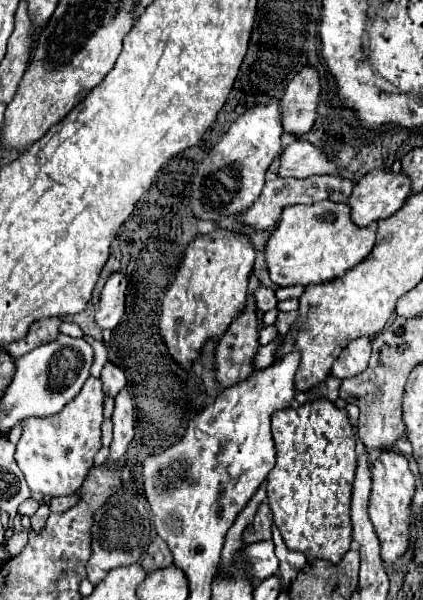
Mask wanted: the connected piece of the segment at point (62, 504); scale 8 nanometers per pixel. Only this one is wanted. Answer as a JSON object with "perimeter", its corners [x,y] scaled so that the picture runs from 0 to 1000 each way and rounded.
{"perimeter":[[[177,822],[177,825],[163,825],[163,828],[125,828],[125,832],[116,835],[116,848],[121,848],[125,855],[154,855],[154,852],[163,852],[182,835],[187,835],[187,825],[182,825],[182,822]]]}

